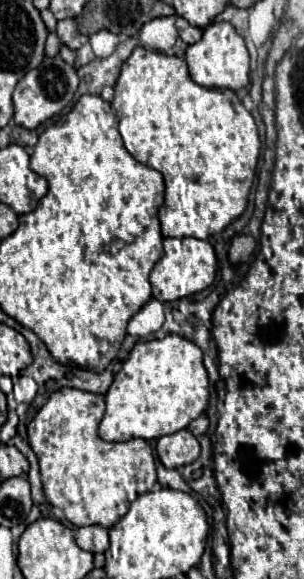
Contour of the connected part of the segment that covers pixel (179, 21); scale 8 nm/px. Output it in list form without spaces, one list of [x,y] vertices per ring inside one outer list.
[[[176,18],[176,26],[178,26],[178,32],[180,32],[180,38],[186,42],[186,44],[194,44],[202,38],[202,28],[196,28],[192,24],[188,24],[184,18]]]

